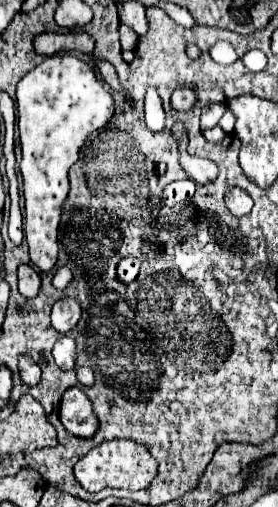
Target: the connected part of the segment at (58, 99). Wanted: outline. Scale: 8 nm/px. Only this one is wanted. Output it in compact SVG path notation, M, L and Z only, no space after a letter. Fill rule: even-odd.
M58 54L46 58L16 84L16 108L24 178L25 239L31 262L40 271L50 272L58 262L58 226L70 190L68 170L78 162L90 134L104 130L114 116L114 100L90 62L74 54Z

